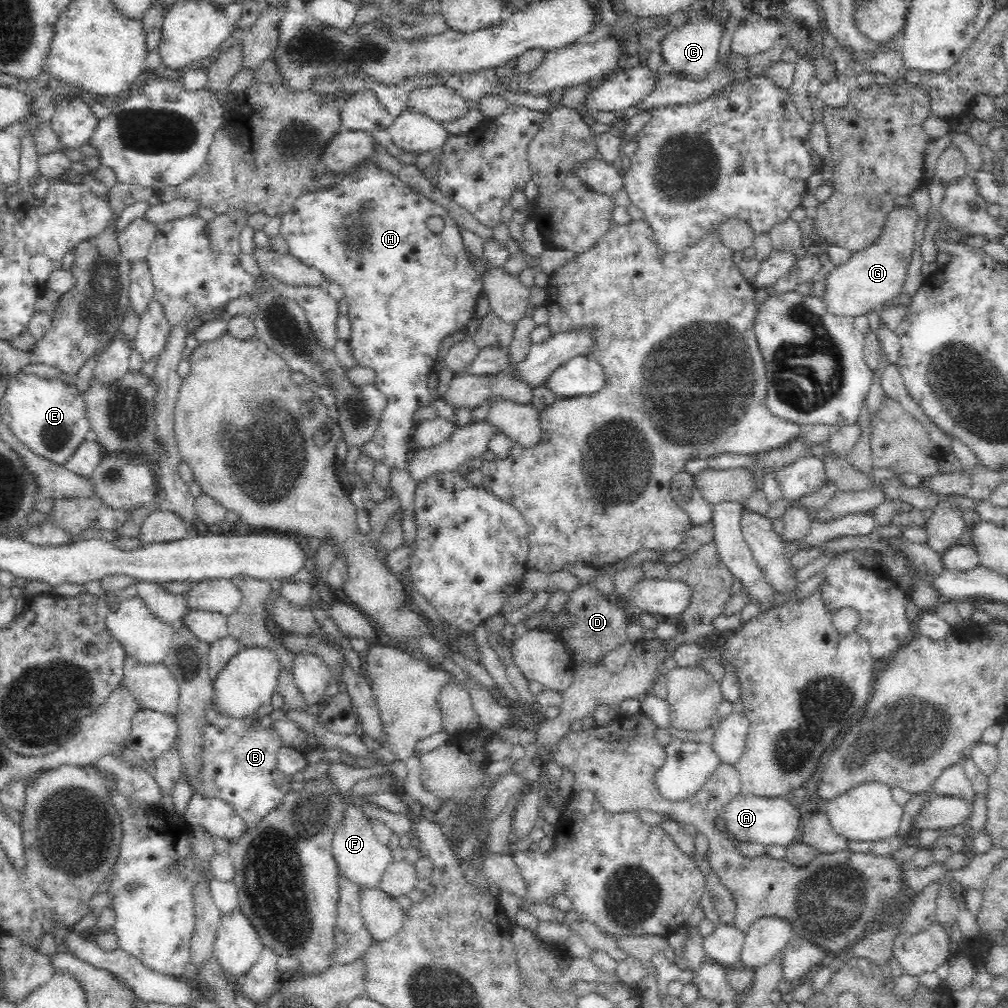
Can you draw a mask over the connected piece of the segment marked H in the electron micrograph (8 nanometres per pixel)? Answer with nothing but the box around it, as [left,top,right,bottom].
[280,160,485,544]

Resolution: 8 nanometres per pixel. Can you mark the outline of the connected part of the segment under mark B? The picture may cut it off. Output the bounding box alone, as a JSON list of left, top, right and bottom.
[180,698,292,826]

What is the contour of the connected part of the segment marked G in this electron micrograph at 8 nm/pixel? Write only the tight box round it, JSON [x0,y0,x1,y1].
[820,206,920,319]

